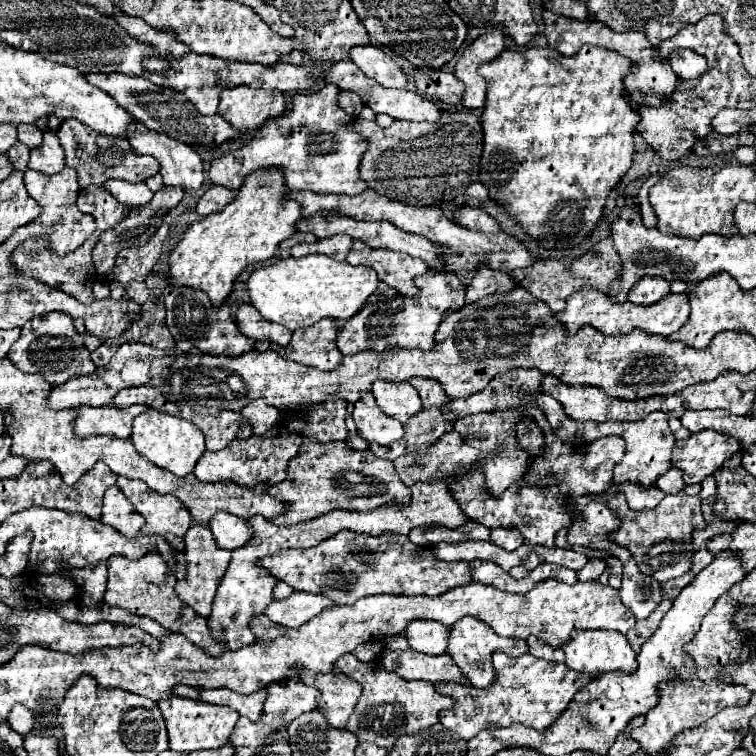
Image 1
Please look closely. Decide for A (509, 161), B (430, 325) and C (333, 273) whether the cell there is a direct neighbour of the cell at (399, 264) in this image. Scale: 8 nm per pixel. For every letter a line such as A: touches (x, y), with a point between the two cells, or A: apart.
A: apart
B: touches (415, 285)
C: touches (365, 265)

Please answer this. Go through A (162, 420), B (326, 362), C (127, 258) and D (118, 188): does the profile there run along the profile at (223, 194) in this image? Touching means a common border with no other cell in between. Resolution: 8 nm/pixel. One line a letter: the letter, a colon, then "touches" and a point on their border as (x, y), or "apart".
A: apart
B: apart
C: apart
D: apart

